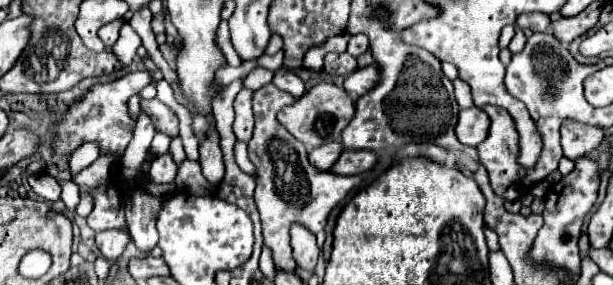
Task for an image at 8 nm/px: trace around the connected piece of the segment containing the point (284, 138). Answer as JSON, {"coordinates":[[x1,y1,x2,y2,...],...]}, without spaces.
{"coordinates":[[274,83,264,85,254,91,254,135,248,143,250,161,256,167,258,181,254,199,258,205,258,213,262,219,262,235,264,245,272,249,274,265,280,269,296,269,294,259,290,257,290,227,294,221,306,225,312,233,324,229,330,211,346,199,346,195,364,185,362,175,336,175,330,171,318,171,308,161,308,151,302,143,298,143,276,119,278,111,286,105,292,105,296,99,274,87]]}

